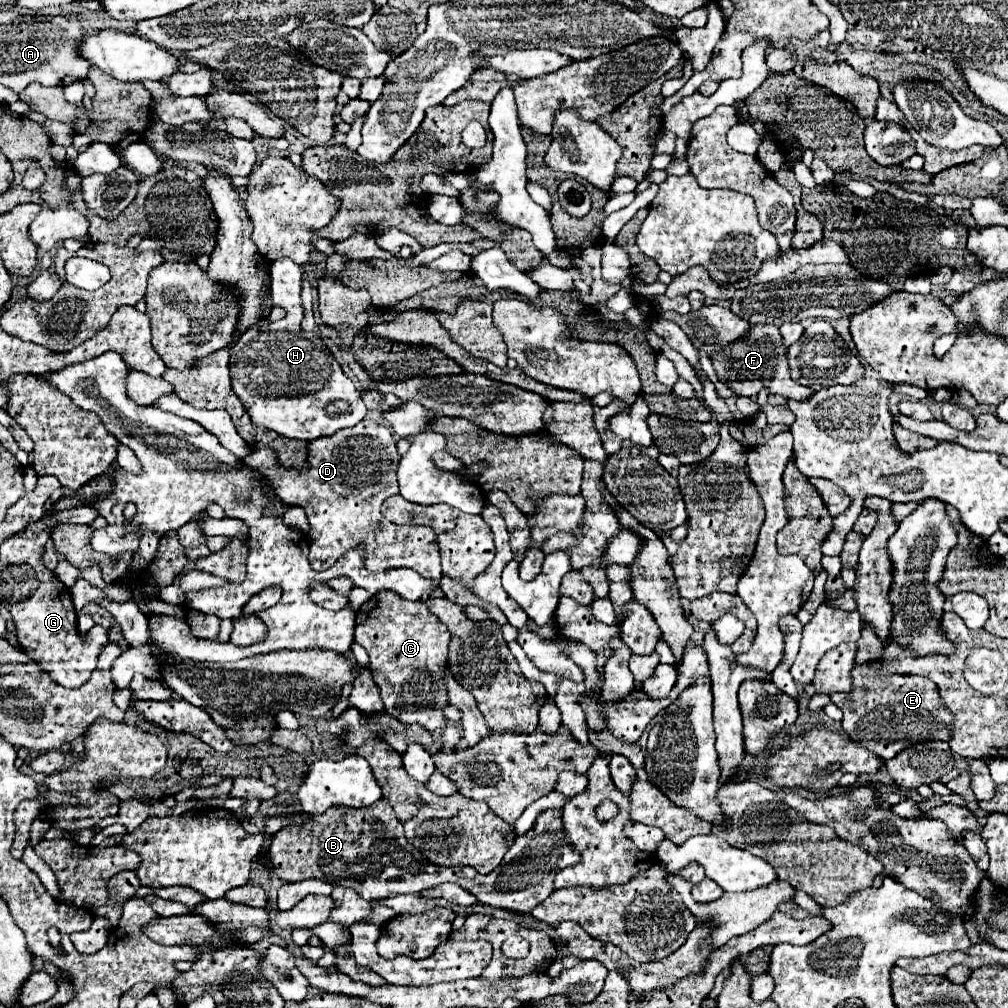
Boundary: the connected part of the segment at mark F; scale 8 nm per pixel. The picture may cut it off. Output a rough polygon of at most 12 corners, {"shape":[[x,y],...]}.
{"shape":[[775,324],[713,352],[717,380],[739,396],[767,388],[805,400]]}

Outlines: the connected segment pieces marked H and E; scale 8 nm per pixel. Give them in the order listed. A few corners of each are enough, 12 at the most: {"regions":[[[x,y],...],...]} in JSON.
{"regions":[[[259,322],[229,352],[255,426],[311,441],[361,392],[317,334]],[[853,668],[845,734],[883,760],[951,740],[923,676]]]}

